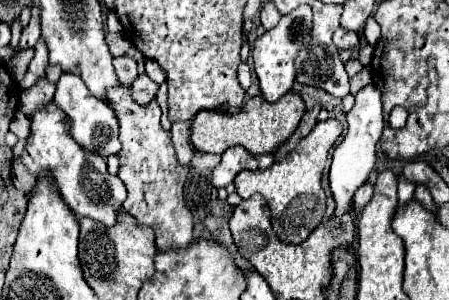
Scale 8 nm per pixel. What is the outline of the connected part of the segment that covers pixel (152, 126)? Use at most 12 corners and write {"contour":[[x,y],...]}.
{"contour":[[107,90],[119,120],[123,210],[159,250],[193,242],[187,166],[157,100]]}

